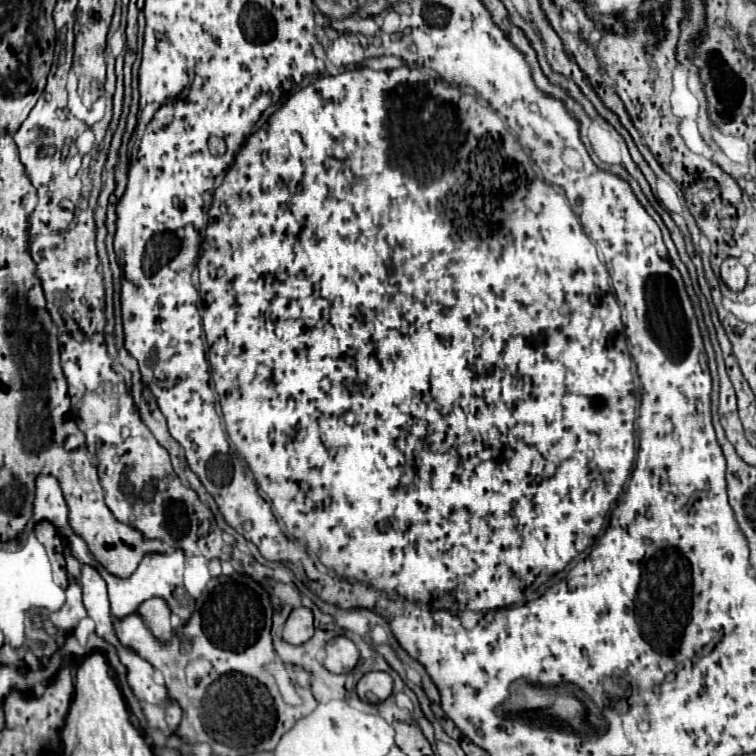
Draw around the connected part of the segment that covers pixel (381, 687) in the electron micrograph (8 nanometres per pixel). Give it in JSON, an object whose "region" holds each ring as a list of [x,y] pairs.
{"region":[[[369,672],[357,682],[357,694],[363,702],[383,702],[391,692],[393,692],[393,678],[387,672]]]}

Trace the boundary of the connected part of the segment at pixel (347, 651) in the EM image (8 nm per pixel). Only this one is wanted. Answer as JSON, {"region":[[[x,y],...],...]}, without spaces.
{"region":[[[335,636],[333,640],[327,642],[325,650],[327,650],[327,658],[323,664],[327,670],[335,674],[351,672],[359,660],[359,648],[347,636]]]}

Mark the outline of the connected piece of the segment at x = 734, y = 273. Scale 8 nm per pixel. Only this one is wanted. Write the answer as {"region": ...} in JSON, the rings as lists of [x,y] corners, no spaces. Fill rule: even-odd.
{"region":[[[727,258],[721,264],[721,278],[731,290],[743,290],[747,282],[747,268],[739,262],[739,258]]]}

